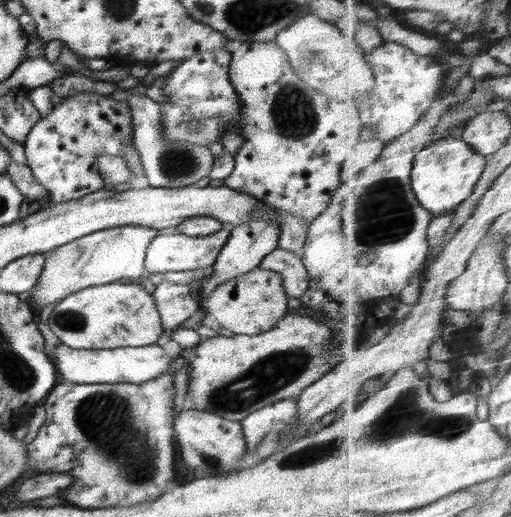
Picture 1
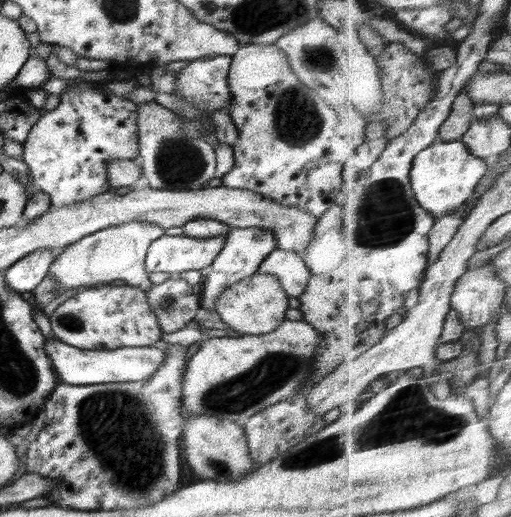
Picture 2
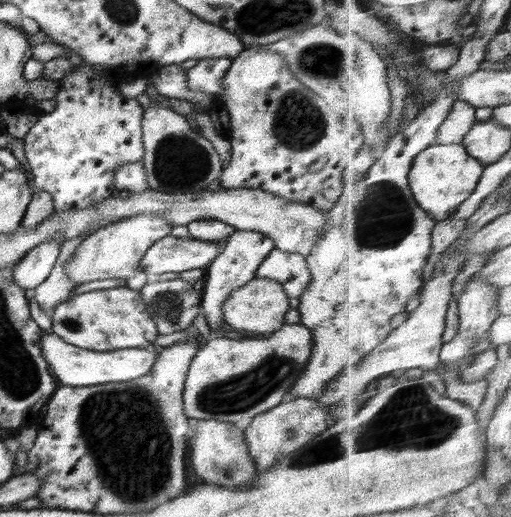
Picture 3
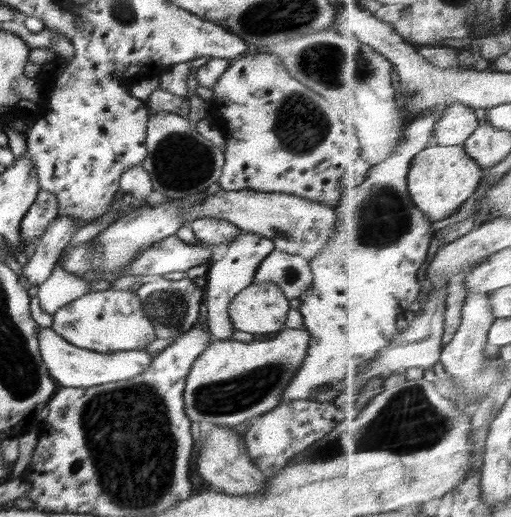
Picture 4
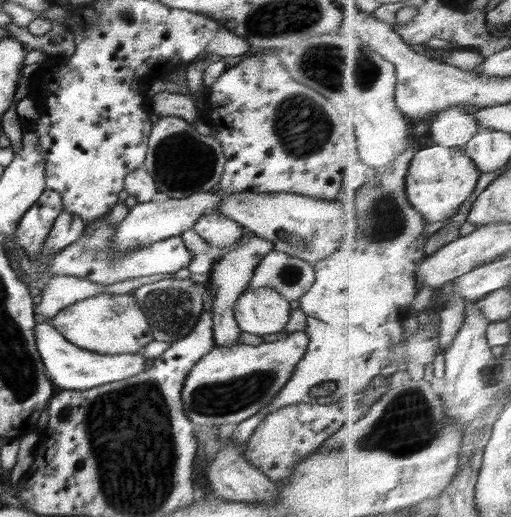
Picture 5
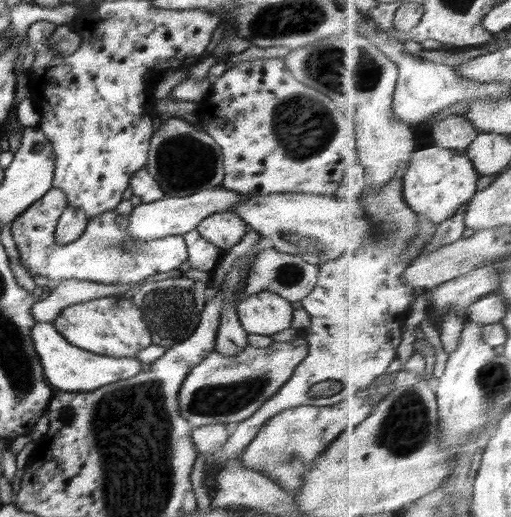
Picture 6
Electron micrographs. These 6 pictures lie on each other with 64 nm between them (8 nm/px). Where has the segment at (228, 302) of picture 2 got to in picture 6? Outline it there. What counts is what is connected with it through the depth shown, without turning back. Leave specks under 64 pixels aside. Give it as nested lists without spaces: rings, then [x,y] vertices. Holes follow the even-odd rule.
[[[267,290],[247,295],[247,298],[237,305],[237,315],[242,328],[247,333],[261,334],[262,336],[269,337],[290,327],[292,311],[292,305],[289,300]]]

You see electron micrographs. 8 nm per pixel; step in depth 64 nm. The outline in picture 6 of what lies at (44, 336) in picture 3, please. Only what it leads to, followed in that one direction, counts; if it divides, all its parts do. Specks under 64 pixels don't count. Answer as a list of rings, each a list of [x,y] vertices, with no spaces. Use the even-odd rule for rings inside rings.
[[[37,322],[31,330],[35,351],[40,357],[45,379],[51,386],[64,392],[86,393],[101,386],[126,380],[137,375],[142,364],[137,357],[112,358],[82,350],[70,344],[55,328],[53,323]]]

